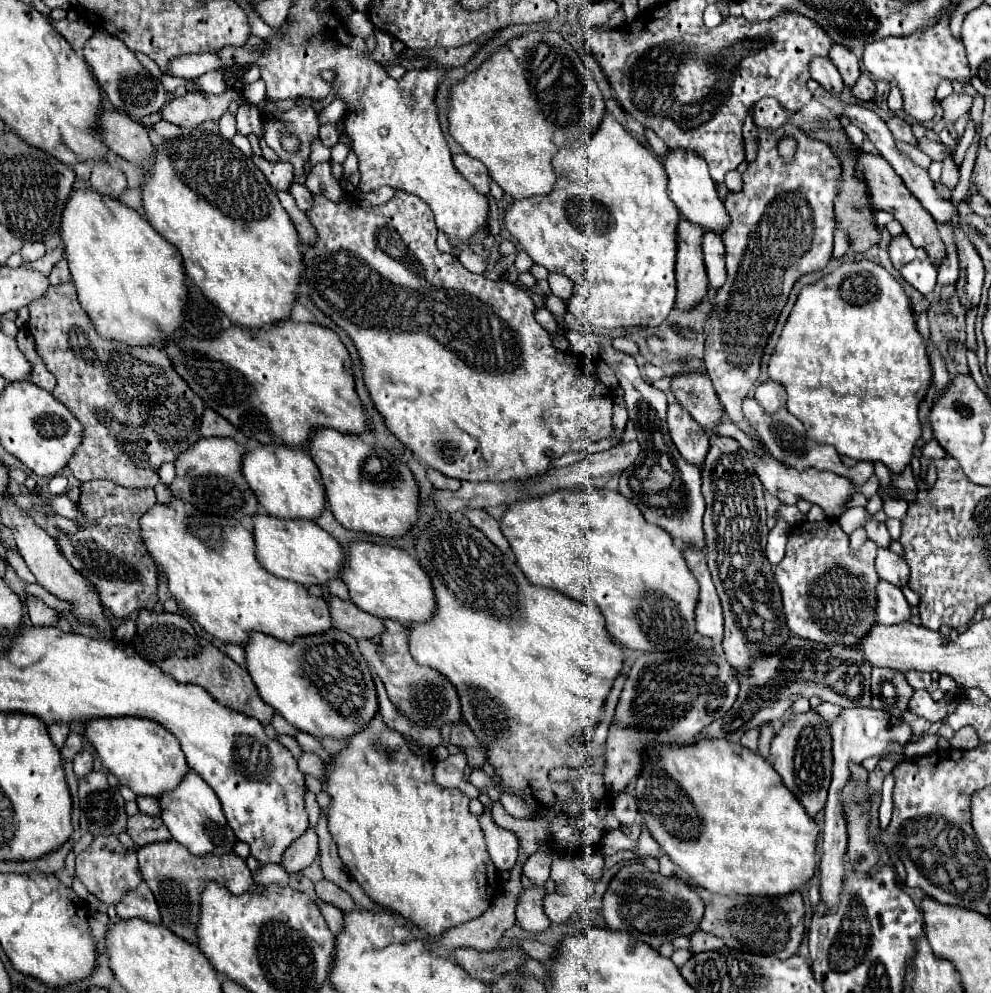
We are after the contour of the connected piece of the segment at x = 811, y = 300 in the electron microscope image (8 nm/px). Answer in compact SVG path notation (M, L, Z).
M849 260L843 262L839 268L835 268L831 274L823 276L821 280L817 280L815 284L807 284L801 288L797 302L783 326L783 332L779 336L779 342L775 344L775 350L769 358L767 364L767 374L773 382L781 384L787 392L787 410L801 420L801 424L807 430L807 438L811 438L813 442L819 444L829 444L835 446L835 450L839 454L845 454L849 458L855 460L869 460L869 462L883 462L891 472L903 472L903 468L907 464L911 464L913 458L913 448L915 442L921 438L921 424L917 420L917 408L919 402L923 400L929 384L931 384L931 366L929 366L929 356L925 354L925 344L923 338L919 336L917 328L915 328L915 318L909 306L909 298L905 294L905 290L901 288L901 284L879 264L871 262L871 260Z

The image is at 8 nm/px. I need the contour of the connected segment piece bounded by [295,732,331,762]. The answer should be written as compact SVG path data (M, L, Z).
M297 732L297 734L295 734L295 740L297 740L297 744L301 746L303 752L305 752L305 750L307 750L307 752L315 752L315 754L319 754L325 762L331 758L331 754L321 748L321 744L319 744L317 738L313 738L313 736L305 734L305 732Z

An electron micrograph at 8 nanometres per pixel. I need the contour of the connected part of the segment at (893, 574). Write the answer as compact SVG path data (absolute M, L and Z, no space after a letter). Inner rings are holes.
M877 548L875 566L877 566L879 578L883 578L883 580L887 580L891 584L897 584L897 586L907 586L909 566L891 548Z

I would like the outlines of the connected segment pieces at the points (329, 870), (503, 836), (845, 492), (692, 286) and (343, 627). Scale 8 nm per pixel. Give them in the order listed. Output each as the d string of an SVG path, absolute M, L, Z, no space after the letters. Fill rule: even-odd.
M325 816L319 818L315 832L319 836L319 860L321 860L323 878L337 884L339 888L343 888L355 900L355 904L359 904L367 910L385 910L379 904L371 902L371 898L363 892L363 888L359 888L359 884L355 880L351 880L351 876L347 876L347 870L345 870L345 866L337 854L337 846L335 846L335 842L327 830L327 818Z
M483 810L483 814L479 816L479 824L485 834L487 852L489 852L491 862L495 864L495 868L499 872L513 870L515 860L517 860L517 836L509 830L499 828L493 822L491 812L487 812L487 810Z
M773 456L759 458L755 462L755 470L757 470L757 476L759 476L763 488L771 496L777 496L783 504L795 504L797 500L807 500L811 504L819 504L825 512L829 512L829 518L837 518L843 512L843 504L847 502L847 498L857 492L853 482L843 476L837 476L827 470L817 470L817 468L807 468L807 470L799 472L793 466L785 466L783 462L775 460Z
M679 218L677 224L677 308L691 308L707 294L707 274L701 254L703 228Z
M329 596L327 600L333 628L351 634L353 638L373 638L383 632L383 624L377 616L363 612L349 600L341 600L337 596Z

